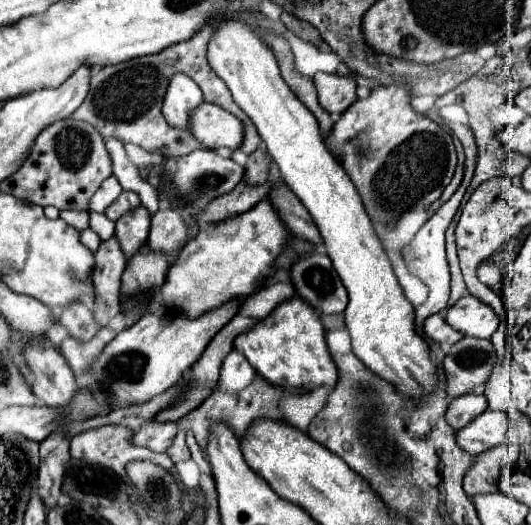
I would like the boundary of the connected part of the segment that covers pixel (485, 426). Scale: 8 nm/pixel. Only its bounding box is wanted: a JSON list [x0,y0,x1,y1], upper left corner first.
[457,411,507,457]

